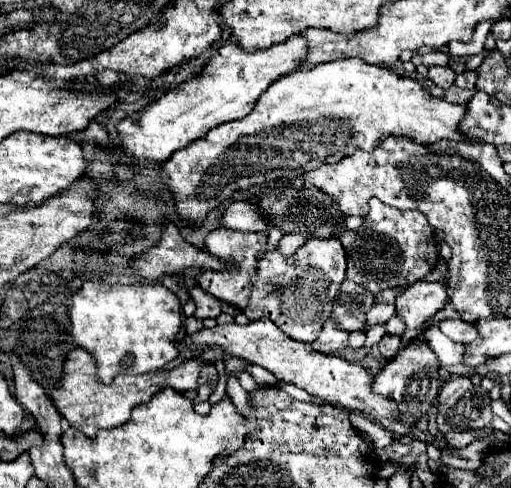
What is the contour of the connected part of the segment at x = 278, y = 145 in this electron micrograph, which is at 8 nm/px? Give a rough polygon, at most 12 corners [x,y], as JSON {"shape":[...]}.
{"shape":[[359,58],[279,78],[161,178],[197,224],[235,190],[387,136],[425,146],[465,104]]}

